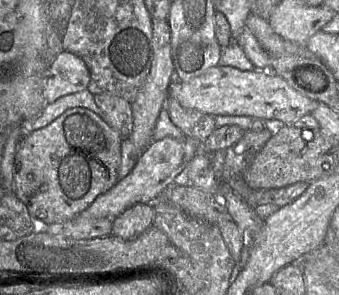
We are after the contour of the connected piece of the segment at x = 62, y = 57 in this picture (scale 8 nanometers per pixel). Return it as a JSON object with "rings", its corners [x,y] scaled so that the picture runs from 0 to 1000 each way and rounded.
{"rings":[[[186,169],[136,244],[127,322],[142,349],[153,349],[183,325],[257,302],[263,281],[265,241],[254,214]]]}

